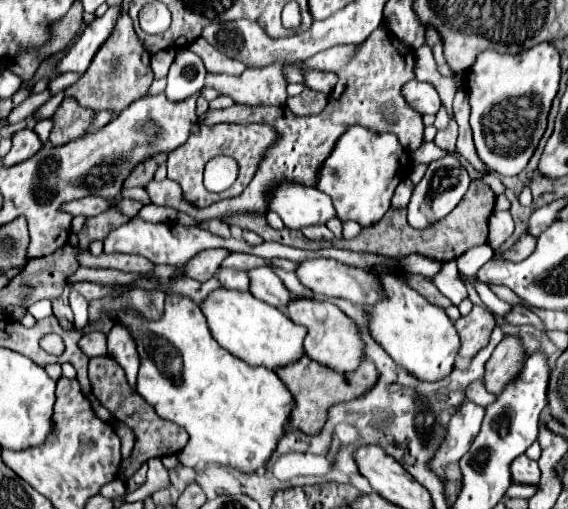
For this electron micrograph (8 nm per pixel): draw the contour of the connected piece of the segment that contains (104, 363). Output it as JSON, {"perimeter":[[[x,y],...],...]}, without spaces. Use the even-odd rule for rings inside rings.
{"perimeter":[[[110,356],[92,358],[90,366],[88,366],[88,372],[90,372],[90,382],[92,382],[92,394],[100,400],[100,404],[106,410],[110,410],[110,414],[116,420],[130,426],[132,432],[136,434],[134,450],[128,456],[128,460],[122,460],[122,466],[120,466],[120,478],[122,480],[128,480],[130,476],[134,476],[140,470],[140,466],[144,462],[148,462],[150,458],[156,458],[158,454],[176,454],[176,452],[180,452],[180,448],[184,448],[184,444],[188,442],[186,430],[172,424],[172,422],[162,420],[154,412],[154,408],[148,406],[142,400],[142,396],[138,396],[134,390],[130,390],[128,382],[126,382],[126,376],[124,376],[124,370],[118,362],[114,362],[114,358],[110,358]]]}

